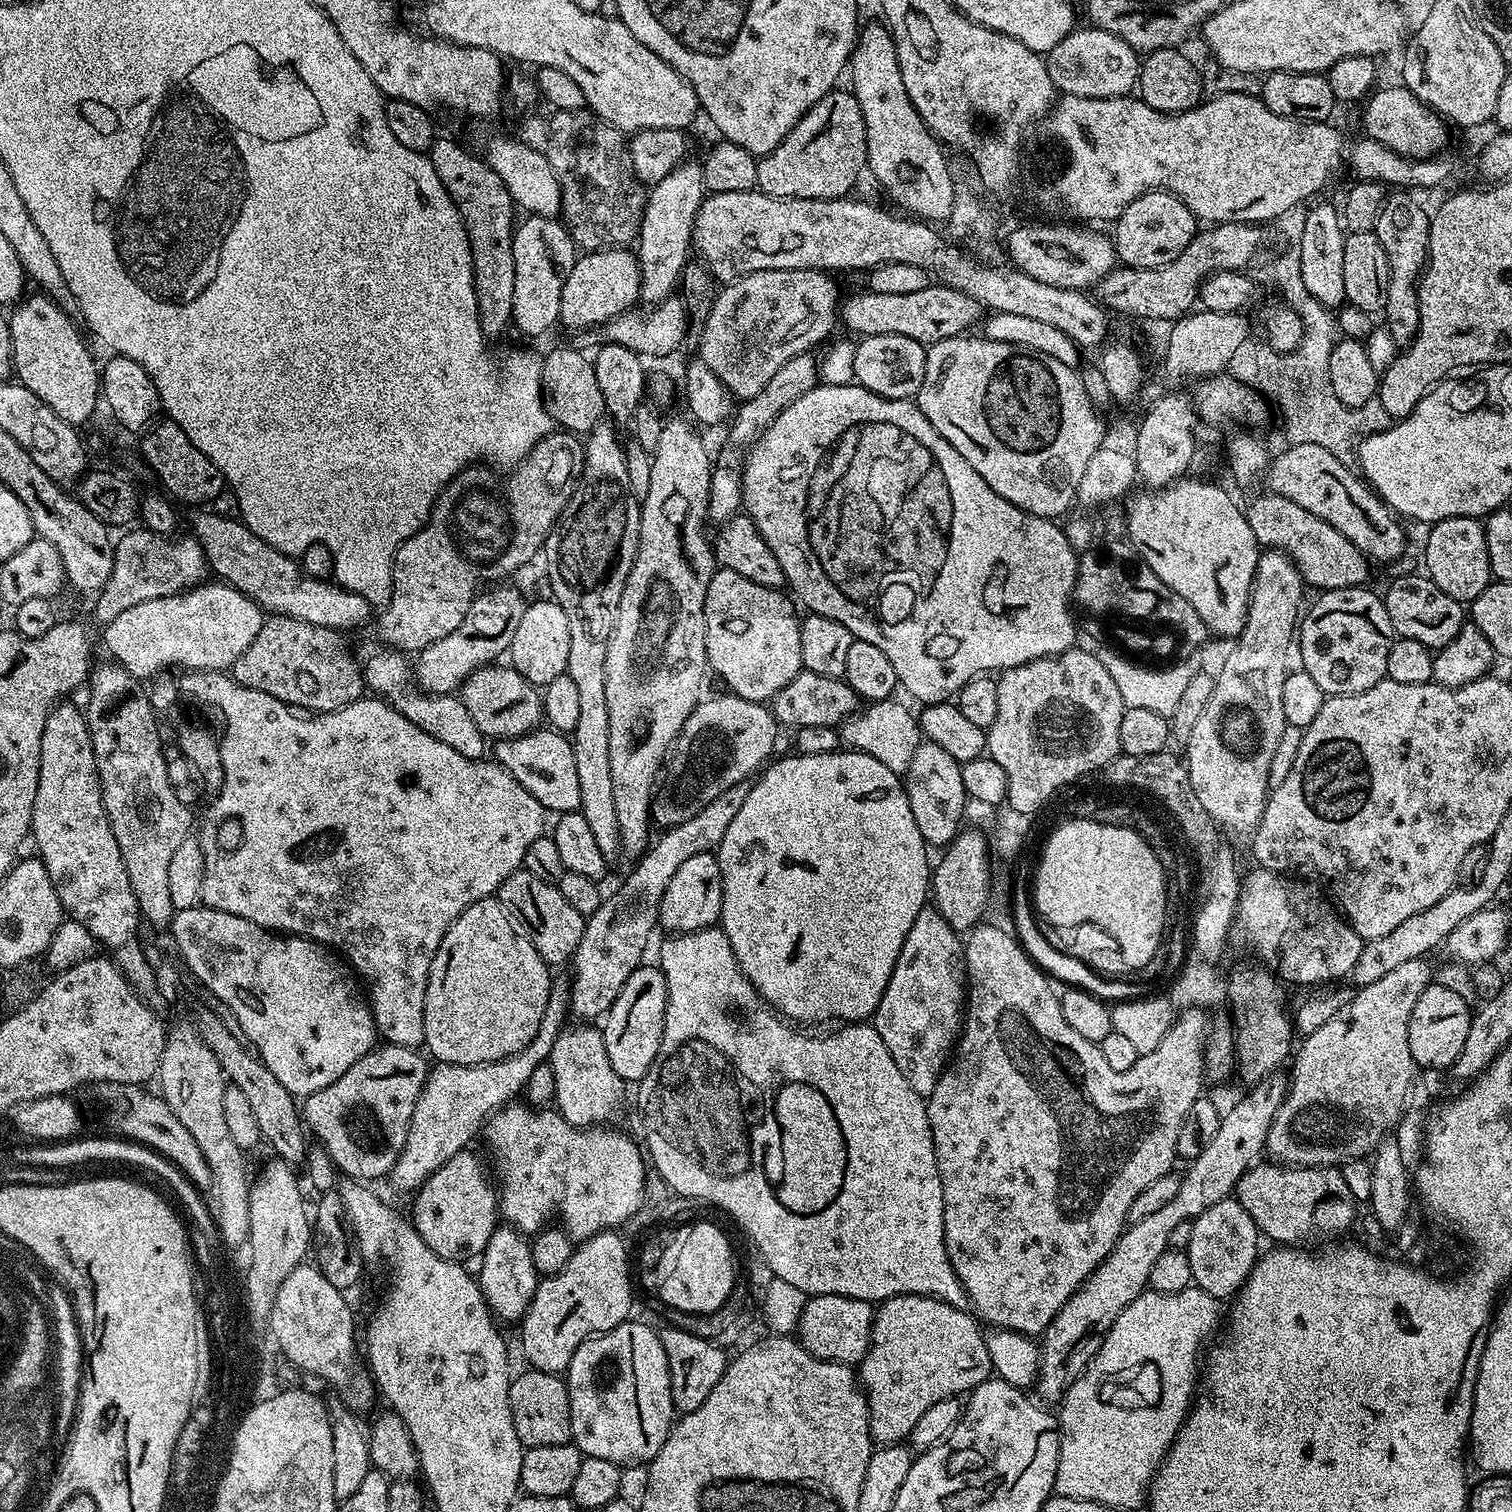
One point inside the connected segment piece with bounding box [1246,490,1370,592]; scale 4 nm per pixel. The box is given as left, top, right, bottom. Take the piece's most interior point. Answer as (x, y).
(1328, 560)

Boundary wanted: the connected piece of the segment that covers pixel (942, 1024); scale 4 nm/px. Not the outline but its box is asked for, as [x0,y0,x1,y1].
[874,906,966,1097]

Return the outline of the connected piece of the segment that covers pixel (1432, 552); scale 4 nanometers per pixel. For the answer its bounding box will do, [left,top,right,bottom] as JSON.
[1424,516,1494,602]

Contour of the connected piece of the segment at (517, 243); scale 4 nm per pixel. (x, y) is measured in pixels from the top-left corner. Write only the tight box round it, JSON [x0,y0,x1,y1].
[512,214,578,336]

